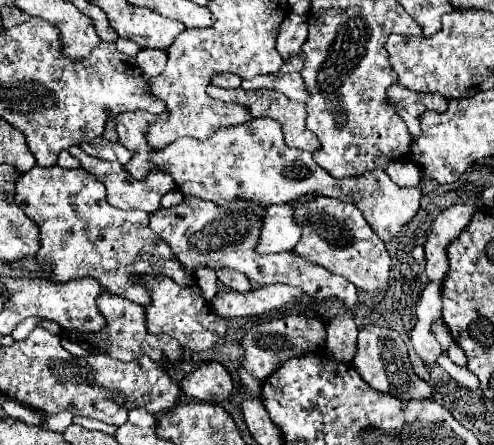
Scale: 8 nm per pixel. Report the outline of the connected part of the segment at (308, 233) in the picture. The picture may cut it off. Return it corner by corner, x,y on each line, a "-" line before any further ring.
318,196
318,200
298,204
296,220
302,228
302,238
296,244
294,252
298,252
304,260
320,264
332,274
344,276
364,292
386,290
390,270
388,250
384,242
366,224
362,212
354,204

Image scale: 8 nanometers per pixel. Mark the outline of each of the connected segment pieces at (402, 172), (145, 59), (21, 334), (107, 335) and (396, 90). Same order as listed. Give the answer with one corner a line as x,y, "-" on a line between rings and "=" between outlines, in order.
396,160
386,168
386,174
398,186
418,186
418,182
422,180
422,172
414,162
398,162
=
144,48
138,52
136,60
138,60
138,66
144,70
146,76
160,76
160,72
164,72
164,66
166,66
166,50
150,50
150,48
=
26,318
26,320
22,320
22,322
16,326
16,330
12,332
12,338
14,338
14,340
24,340
24,338
28,336
28,332
32,332
34,326
38,326
40,320
42,320
42,318
=
102,294
98,298
98,310
102,312
102,316
106,316
108,324
102,332
94,332
94,334
78,334
78,332
66,332
62,330
62,334
72,340
78,342
82,348
88,348
90,354
106,354
110,358
122,360
122,362
130,362
130,360
138,360
140,356
148,354
152,360
168,360
172,364
180,362
184,358
184,350
178,344
178,340
174,340
172,336
154,336
148,332
146,328
146,310
144,306
138,306
122,296
116,294
=
392,84
386,92
386,102
396,108
400,118
406,122
406,128
410,132
410,138
416,140
422,130
418,128
418,120
424,112
434,110
434,112
444,112
448,106
448,100
444,96
434,96
434,94
420,94
420,92
410,92
408,88
402,88
400,84

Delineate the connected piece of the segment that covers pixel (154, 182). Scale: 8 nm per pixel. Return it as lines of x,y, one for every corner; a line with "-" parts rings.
70,146
68,152
80,160
80,166
90,172
96,180
100,180
106,190
108,190
108,202
120,210
144,210
148,214
152,214
154,210
160,208
160,198
174,190
176,184
172,180
170,174
166,172
152,172
146,180
130,180
130,176
126,176
126,172
122,172
122,166
120,164
114,164
114,162
106,162
106,160
98,160
98,158
92,158
88,156
80,146

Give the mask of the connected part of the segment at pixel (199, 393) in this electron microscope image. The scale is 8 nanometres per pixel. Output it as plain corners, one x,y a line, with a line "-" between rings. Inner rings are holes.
204,362
180,382
184,394
210,404
228,400
232,386
232,374
220,362

